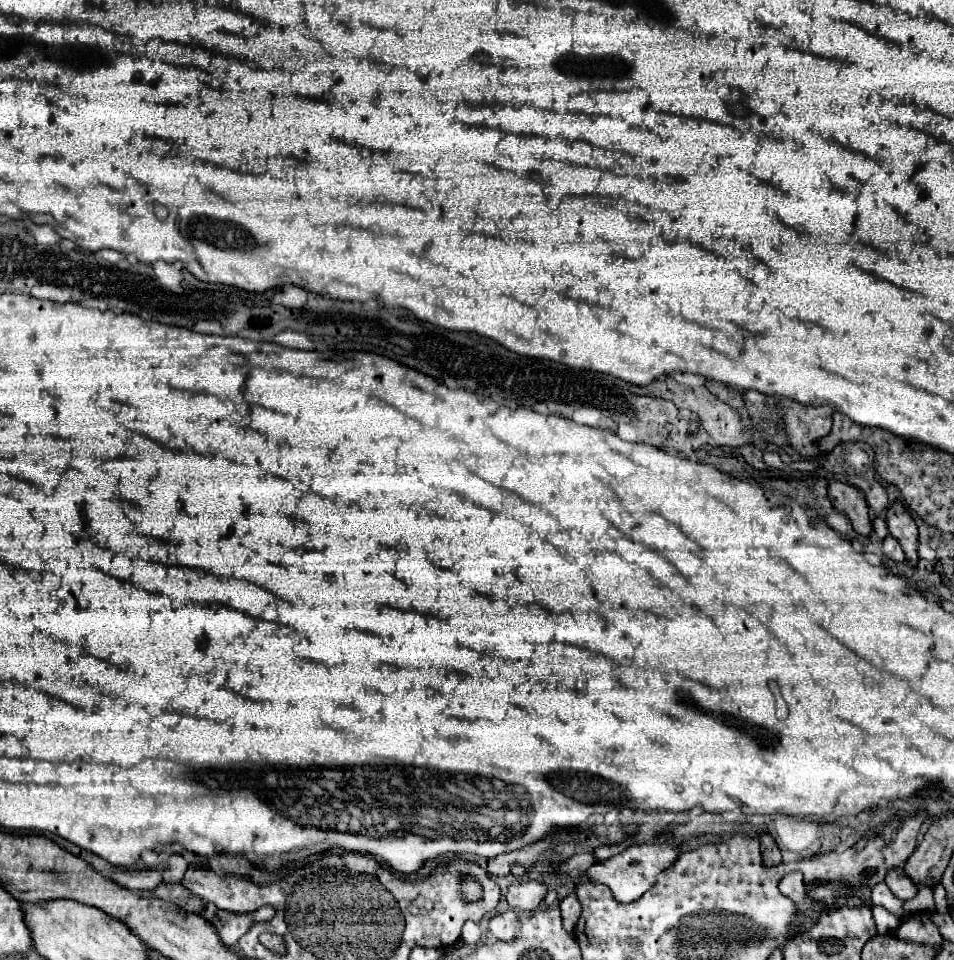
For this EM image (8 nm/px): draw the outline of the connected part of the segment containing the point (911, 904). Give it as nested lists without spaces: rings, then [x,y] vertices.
[[[918,886],[918,894],[906,902],[906,914],[914,914],[918,910],[934,910],[932,890],[926,886]]]

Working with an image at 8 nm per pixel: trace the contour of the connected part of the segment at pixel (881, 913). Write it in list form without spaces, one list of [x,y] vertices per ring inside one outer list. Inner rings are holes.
[[[872,906],[872,914],[874,914],[874,922],[876,922],[876,928],[878,928],[878,934],[886,934],[886,932],[894,930],[900,924],[900,918],[890,914],[882,906]]]

